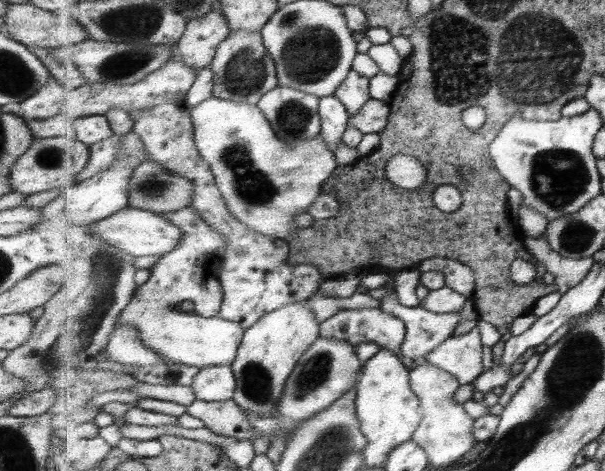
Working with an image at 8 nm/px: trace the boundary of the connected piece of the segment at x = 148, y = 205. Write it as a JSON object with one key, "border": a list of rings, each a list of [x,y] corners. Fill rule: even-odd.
{"border":[[[146,159],[129,181],[129,203],[133,208],[150,210],[154,213],[168,213],[191,206],[196,190],[197,184],[193,183],[191,178],[173,174],[160,162]]]}

